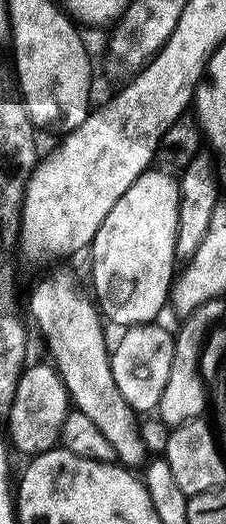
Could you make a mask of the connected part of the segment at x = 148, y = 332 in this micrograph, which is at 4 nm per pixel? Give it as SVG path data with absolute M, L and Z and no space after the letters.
M143 324L131 326L121 331L122 339L118 343L113 343L110 356L110 371L116 380L116 388L120 388L120 396L131 410L141 412L141 410L157 411L160 396L164 396L164 384L168 384L168 372L172 372L172 360L174 359L174 334L166 331L159 324Z

